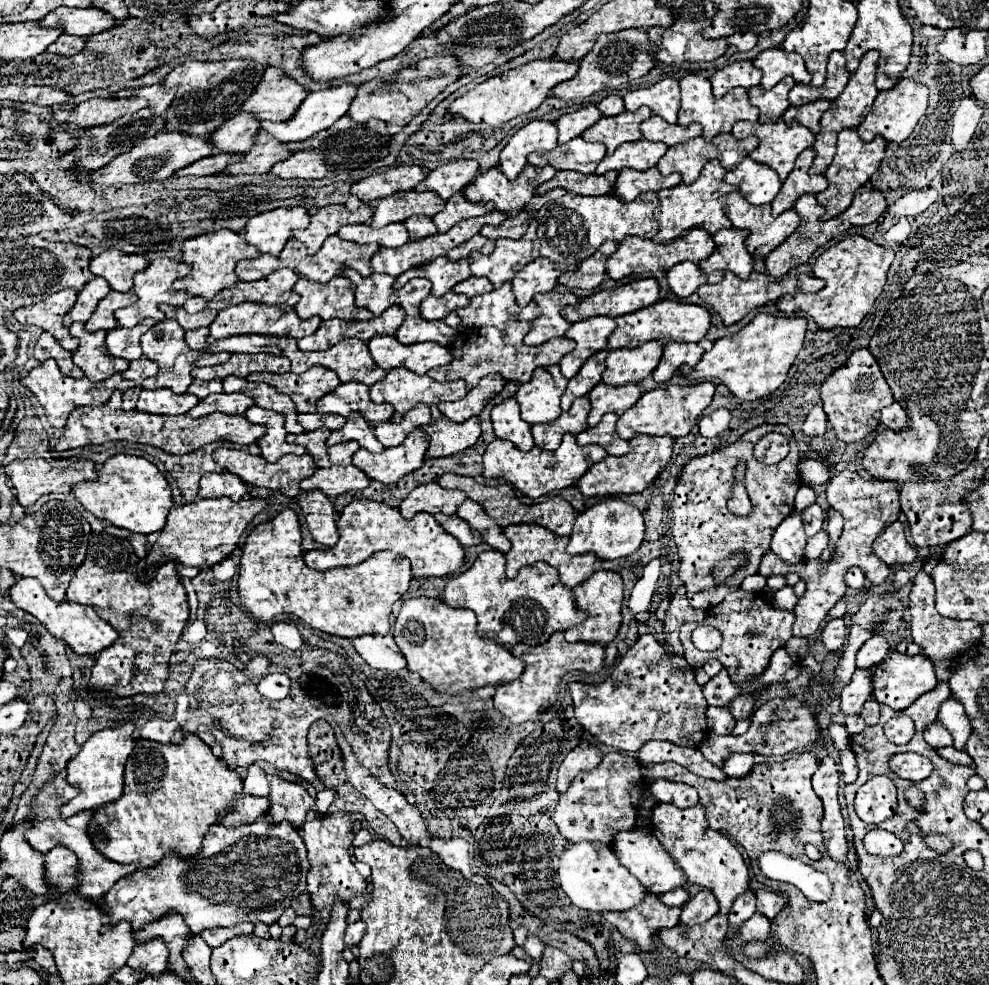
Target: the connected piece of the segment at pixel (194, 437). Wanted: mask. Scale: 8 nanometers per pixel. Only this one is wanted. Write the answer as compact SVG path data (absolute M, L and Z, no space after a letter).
M120 391L112 393L112 399L100 407L78 407L70 413L64 433L56 443L58 451L66 451L66 449L74 449L74 447L84 447L90 443L106 443L106 441L136 441L136 443L148 443L154 445L166 453L174 453L174 455L184 455L184 453L192 453L196 449L200 449L206 443L212 441L232 441L238 445L250 445L254 441L258 441L264 433L266 427L264 425L254 425L248 423L248 419L244 415L224 415L224 413L212 413L206 417L190 417L190 415L148 415L142 413L138 409L134 411L124 411L120 407Z

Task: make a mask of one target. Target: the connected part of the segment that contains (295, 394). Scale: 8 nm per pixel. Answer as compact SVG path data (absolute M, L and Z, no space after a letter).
M310 367L308 371L296 375L296 373L284 373L284 375L272 375L272 373L252 373L248 375L250 381L264 381L278 389L280 393L286 393L298 413L314 413L316 411L316 399L322 395L334 391L340 385L340 379L334 371L324 367Z

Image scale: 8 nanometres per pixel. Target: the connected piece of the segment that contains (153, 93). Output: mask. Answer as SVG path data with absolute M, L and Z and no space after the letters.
M152 85L152 87L144 87L134 91L134 97L144 97L148 99L148 107L154 115L164 115L164 111L168 109L168 105L172 103L174 91L164 89L162 85Z

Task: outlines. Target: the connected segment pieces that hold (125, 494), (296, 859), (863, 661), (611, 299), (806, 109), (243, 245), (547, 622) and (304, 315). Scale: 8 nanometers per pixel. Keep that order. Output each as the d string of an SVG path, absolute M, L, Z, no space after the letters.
M124 453L112 455L102 465L96 481L76 483L72 487L72 493L84 505L84 509L88 509L98 519L142 535L162 531L162 527L166 525L166 517L174 505L170 485L158 471L158 467L144 457Z
M260 817L256 823L244 827L224 827L212 825L208 835L204 835L204 851L196 859L180 859L180 855L164 855L156 865L138 869L128 877L114 883L114 887L104 895L100 909L106 911L110 923L128 921L134 931L134 939L146 923L152 923L168 913L180 913L184 923L188 923L192 933L202 933L212 927L232 927L242 921L262 921L266 925L278 921L282 911L290 907L290 901L306 891L308 859L306 847L298 829L290 823L272 823L268 817Z
M882 633L872 635L858 651L856 655L856 665L858 667L870 667L870 665L878 665L886 655L888 655L888 641L884 639Z
M634 279L626 285L620 285L616 289L604 289L598 293L592 293L590 297L582 299L576 307L564 307L562 315L570 323L582 321L594 315L608 315L618 317L632 311L638 311L642 307L648 307L658 301L658 283L656 279Z
M820 99L820 101L816 101L816 103L808 103L808 105L802 105L802 107L788 107L782 117L784 117L786 123L798 121L800 125L808 127L812 133L818 133L818 131L820 131L818 121L820 121L822 113L824 113L828 107L830 107L830 101Z
M220 229L186 239L182 243L180 253L182 253L182 261L192 267L192 277L184 277L184 279L174 281L174 289L184 289L188 295L200 295L204 299L212 299L222 289L236 285L238 277L234 273L234 267L240 259L254 259L260 255L256 251L256 247L246 243L242 233L234 233L230 229Z
M484 551L472 567L458 577L452 577L444 589L444 603L450 607L472 609L478 615L478 635L492 639L506 649L518 643L540 645L554 631L564 631L580 625L588 615L574 605L574 595L558 581L558 571L548 563L522 567L516 579L505 579L506 560L500 551Z
M336 275L328 283L312 283L310 279L298 279L294 291L300 295L296 303L296 313L300 319L310 319L314 315L322 319L372 319L372 311L356 307L354 303L354 285L350 279Z

